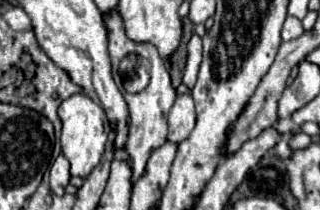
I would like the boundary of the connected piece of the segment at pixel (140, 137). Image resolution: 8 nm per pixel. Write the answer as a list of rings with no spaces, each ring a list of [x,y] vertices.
[[[137,43],[133,47],[133,51],[149,61],[149,65],[151,65],[151,81],[149,81],[147,89],[143,89],[141,93],[131,95],[131,93],[123,91],[123,97],[125,97],[127,107],[129,107],[129,133],[127,133],[125,151],[127,151],[127,157],[129,157],[129,167],[133,171],[131,183],[135,183],[135,179],[139,179],[139,175],[145,175],[147,159],[151,157],[151,153],[155,149],[159,149],[167,141],[167,115],[169,115],[169,111],[171,111],[171,107],[175,103],[175,97],[177,97],[177,93],[175,93],[175,89],[171,85],[169,73],[165,69],[165,63],[159,57],[157,49],[153,45],[149,45],[149,43]]]

